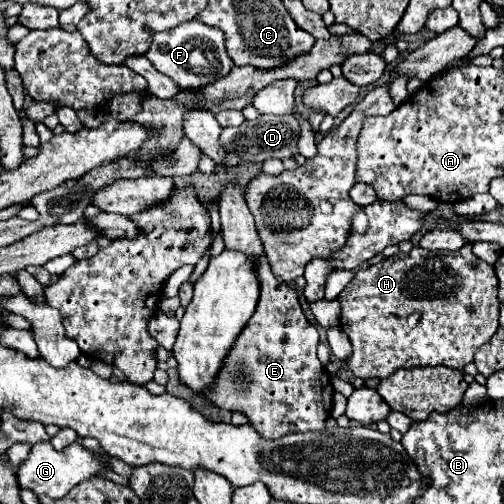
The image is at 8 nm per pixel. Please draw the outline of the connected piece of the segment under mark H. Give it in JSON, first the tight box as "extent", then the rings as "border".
{"extent":[338,244,500,380],"border":[[[470,244],[460,248],[460,252],[428,252],[424,248],[412,248],[408,254],[400,252],[398,256],[386,258],[380,264],[362,268],[362,270],[356,272],[354,280],[342,290],[338,300],[342,304],[342,330],[346,332],[346,336],[352,342],[352,356],[348,358],[348,368],[352,370],[354,376],[358,376],[362,380],[366,380],[366,378],[388,378],[398,368],[416,368],[416,366],[448,366],[448,368],[464,370],[464,366],[474,360],[476,350],[482,344],[486,344],[496,334],[496,330],[500,326],[498,324],[498,278],[496,278],[494,266],[476,258],[472,254]]]}

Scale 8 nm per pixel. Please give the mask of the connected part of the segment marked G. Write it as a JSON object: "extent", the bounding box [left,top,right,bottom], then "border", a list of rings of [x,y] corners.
{"extent":[16,442,106,498],"border":[[[40,442],[40,444],[34,444],[28,458],[24,462],[20,462],[20,466],[16,470],[16,478],[18,478],[20,488],[32,490],[38,496],[46,494],[50,498],[62,498],[76,484],[80,484],[82,480],[88,480],[92,476],[98,476],[98,472],[104,468],[106,466],[102,464],[102,460],[92,456],[92,452],[82,448],[78,442],[68,446],[64,452],[56,452],[50,442]]]}

